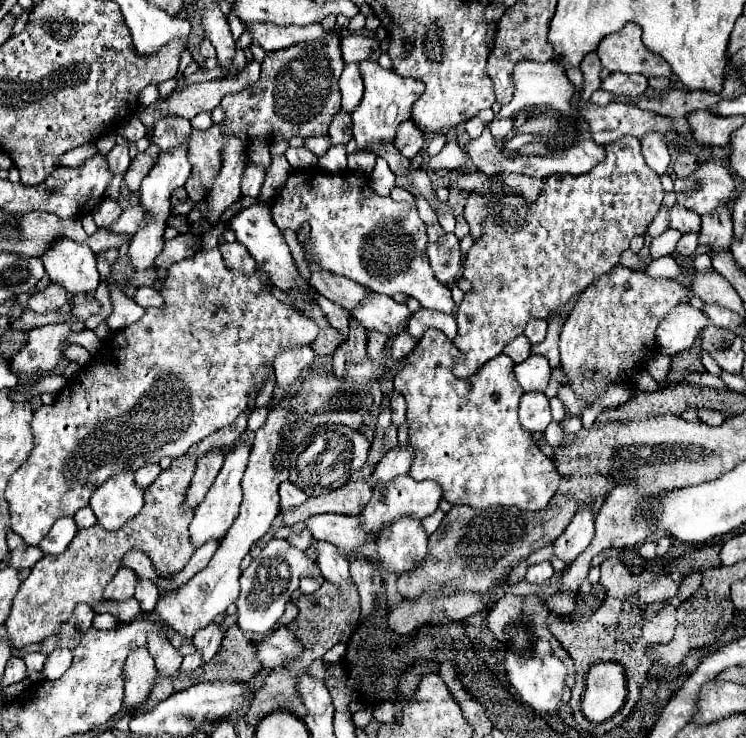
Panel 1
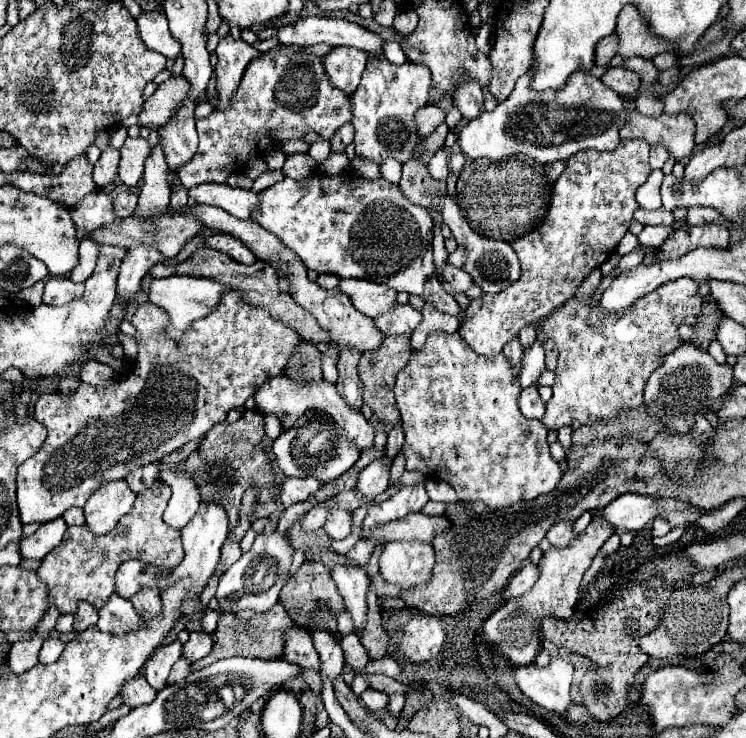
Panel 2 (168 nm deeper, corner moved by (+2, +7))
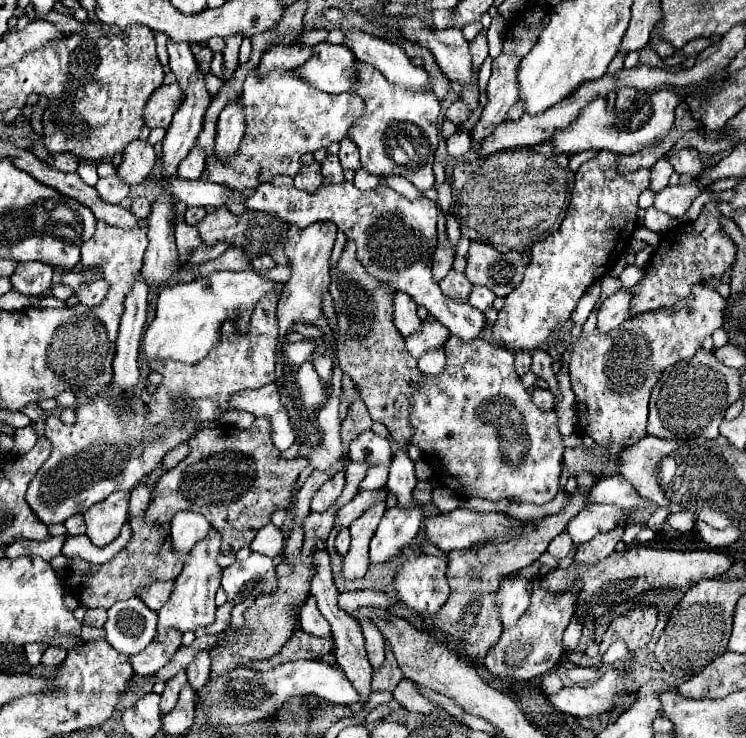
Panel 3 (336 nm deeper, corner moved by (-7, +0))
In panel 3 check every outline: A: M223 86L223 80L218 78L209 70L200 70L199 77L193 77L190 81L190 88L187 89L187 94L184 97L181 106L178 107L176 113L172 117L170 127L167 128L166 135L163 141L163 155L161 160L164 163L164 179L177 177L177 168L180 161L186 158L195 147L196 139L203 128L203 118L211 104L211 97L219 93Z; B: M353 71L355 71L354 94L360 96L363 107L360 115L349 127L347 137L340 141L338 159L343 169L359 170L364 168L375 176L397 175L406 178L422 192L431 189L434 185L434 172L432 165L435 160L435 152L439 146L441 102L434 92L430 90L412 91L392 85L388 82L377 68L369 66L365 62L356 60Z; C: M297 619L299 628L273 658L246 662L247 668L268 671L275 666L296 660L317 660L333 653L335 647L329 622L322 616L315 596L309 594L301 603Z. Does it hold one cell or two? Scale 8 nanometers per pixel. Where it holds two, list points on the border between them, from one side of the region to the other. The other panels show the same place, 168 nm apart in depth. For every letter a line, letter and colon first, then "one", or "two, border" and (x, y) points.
A: two, border (206, 71), (204, 83), (211, 96)
B: two, border (346, 137), (355, 145), (362, 167)
C: two, border (298, 628), (317, 636), (332, 638)

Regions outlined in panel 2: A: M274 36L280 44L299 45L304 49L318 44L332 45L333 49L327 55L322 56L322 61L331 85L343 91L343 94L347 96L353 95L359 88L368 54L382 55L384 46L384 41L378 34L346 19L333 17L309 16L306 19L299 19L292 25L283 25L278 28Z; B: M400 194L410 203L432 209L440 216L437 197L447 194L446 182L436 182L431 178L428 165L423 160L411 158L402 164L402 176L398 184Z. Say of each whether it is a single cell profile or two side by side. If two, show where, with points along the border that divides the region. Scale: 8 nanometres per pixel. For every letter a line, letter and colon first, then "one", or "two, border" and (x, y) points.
A: two, border (333, 46), (355, 46), (367, 54)
B: one

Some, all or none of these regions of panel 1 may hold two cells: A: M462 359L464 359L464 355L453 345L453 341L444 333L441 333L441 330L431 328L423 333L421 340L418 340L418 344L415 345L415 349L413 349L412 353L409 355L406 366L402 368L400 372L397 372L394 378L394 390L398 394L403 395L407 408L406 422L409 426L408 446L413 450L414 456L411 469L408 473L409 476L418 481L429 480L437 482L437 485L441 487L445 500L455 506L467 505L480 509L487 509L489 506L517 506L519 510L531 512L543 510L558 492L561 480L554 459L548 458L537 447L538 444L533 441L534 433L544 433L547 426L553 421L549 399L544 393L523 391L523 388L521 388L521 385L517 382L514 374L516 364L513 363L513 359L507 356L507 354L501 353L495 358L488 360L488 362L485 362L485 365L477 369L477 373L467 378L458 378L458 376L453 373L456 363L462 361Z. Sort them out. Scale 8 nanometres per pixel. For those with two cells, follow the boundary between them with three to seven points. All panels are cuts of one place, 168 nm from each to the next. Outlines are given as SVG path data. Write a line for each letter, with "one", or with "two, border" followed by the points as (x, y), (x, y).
A: two, border (524, 392), (518, 401), (517, 417), (520, 424), (533, 433)

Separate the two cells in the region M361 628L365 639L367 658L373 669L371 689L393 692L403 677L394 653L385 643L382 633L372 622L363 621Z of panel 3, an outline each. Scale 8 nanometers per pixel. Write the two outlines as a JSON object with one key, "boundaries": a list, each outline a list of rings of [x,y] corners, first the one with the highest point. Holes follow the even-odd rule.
{"boundaries":[[[[363,621],[361,628],[365,639],[367,658],[373,670],[379,669],[385,662],[385,638],[370,621]]],[[[385,645],[385,662],[379,669],[373,670],[371,679],[371,689],[373,691],[388,691],[393,690],[402,680],[402,672],[398,667],[398,662],[394,657],[394,653],[389,649],[389,645]]]]}

